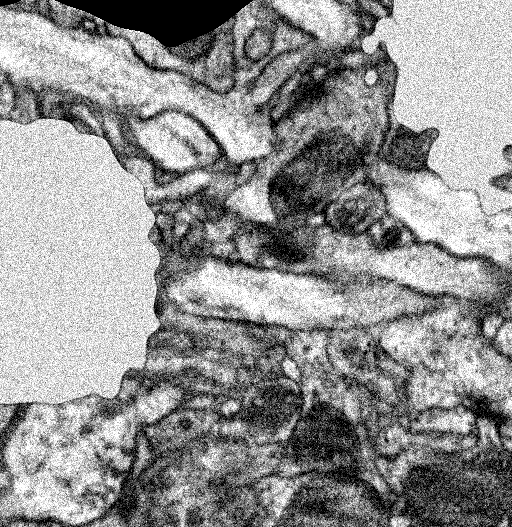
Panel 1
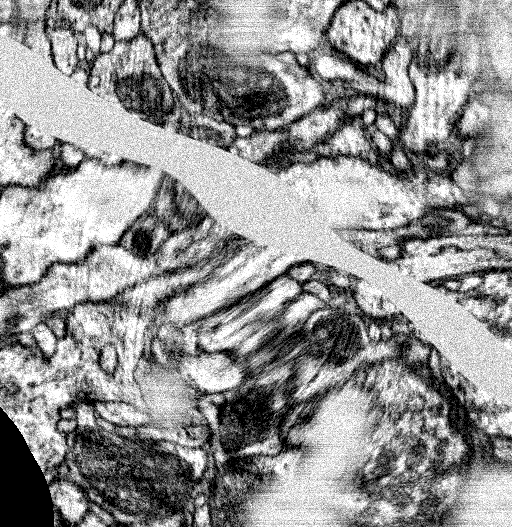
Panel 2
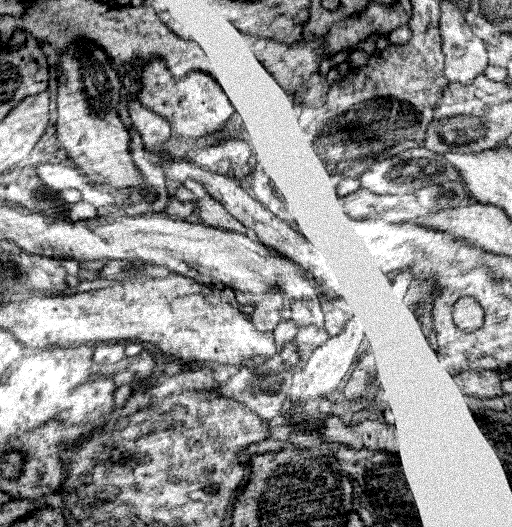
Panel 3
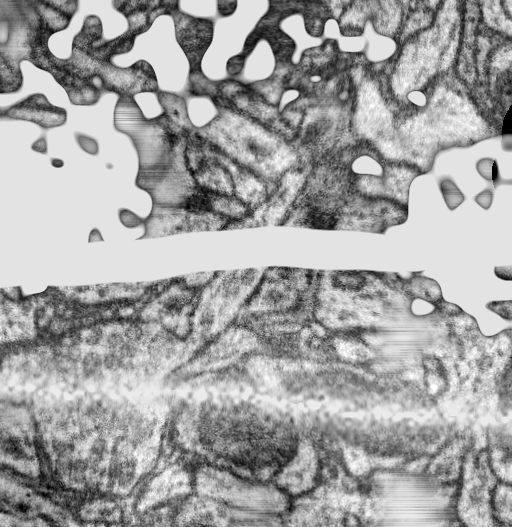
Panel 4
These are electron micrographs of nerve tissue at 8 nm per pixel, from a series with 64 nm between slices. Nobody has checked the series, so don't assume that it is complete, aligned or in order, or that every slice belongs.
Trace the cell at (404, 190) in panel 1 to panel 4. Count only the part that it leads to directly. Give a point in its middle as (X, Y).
(444, 131)

